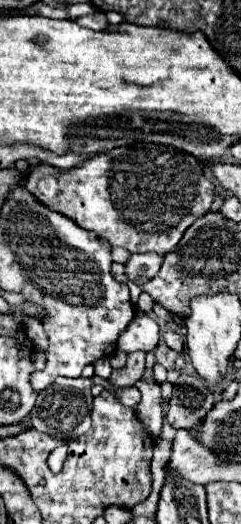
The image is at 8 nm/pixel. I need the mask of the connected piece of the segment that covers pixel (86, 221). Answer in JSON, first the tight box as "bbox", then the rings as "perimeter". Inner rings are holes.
{"bbox":[25,143,215,255],"perimeter":[[[137,143],[137,145],[123,145],[115,147],[111,151],[103,151],[91,159],[85,159],[81,165],[61,171],[53,165],[47,163],[37,163],[33,171],[25,179],[25,187],[49,209],[63,213],[65,217],[73,219],[79,227],[97,233],[101,239],[107,239],[111,247],[123,247],[131,253],[159,253],[165,255],[173,251],[183,235],[183,231],[199,217],[203,217],[213,199],[215,199],[215,189],[213,183],[203,175],[203,165],[189,153],[181,153],[171,147],[157,147],[149,143]],[[49,173],[53,173],[53,183],[49,183]],[[47,179],[47,185],[53,185],[53,197],[49,197],[41,189],[41,181]]]}

